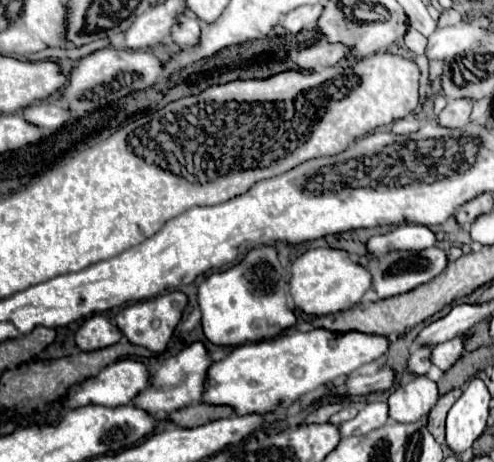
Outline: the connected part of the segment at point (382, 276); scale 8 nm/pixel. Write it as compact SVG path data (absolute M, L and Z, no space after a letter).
M429 247L423 251L395 251L383 257L373 269L373 285L379 299L407 293L431 279L447 267L447 251Z

